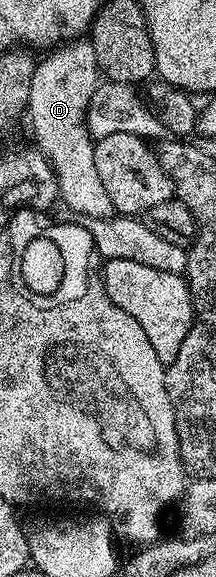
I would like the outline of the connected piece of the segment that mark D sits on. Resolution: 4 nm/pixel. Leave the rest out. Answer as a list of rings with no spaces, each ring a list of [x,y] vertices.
[[[76,38],[58,45],[44,56],[47,57],[35,65],[26,110],[35,131],[34,147],[43,153],[55,171],[61,204],[76,212],[76,217],[105,219],[115,212],[115,207],[97,175],[95,141],[87,129],[89,98],[93,98],[101,83],[97,54],[93,54],[90,39]]]

